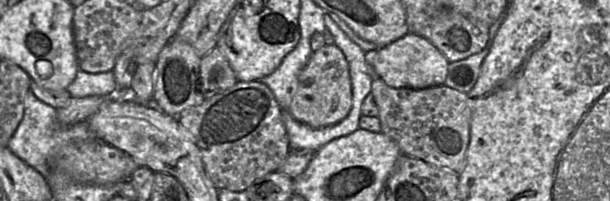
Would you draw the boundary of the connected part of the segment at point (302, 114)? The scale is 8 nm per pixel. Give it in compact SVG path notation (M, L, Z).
M325 45L313 52L298 78L297 91L292 99L289 111L294 119L312 128L324 128L335 125L345 119L352 108L352 85L349 65L342 50L336 46Z

